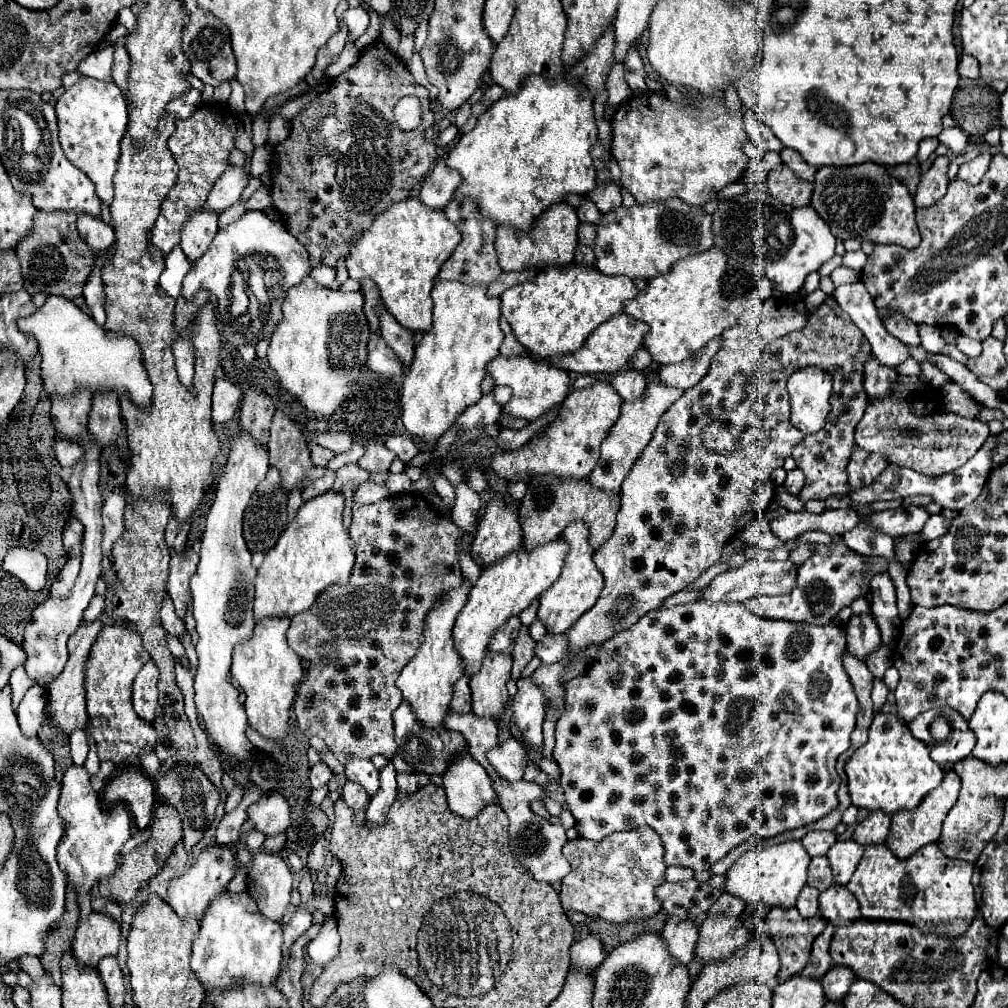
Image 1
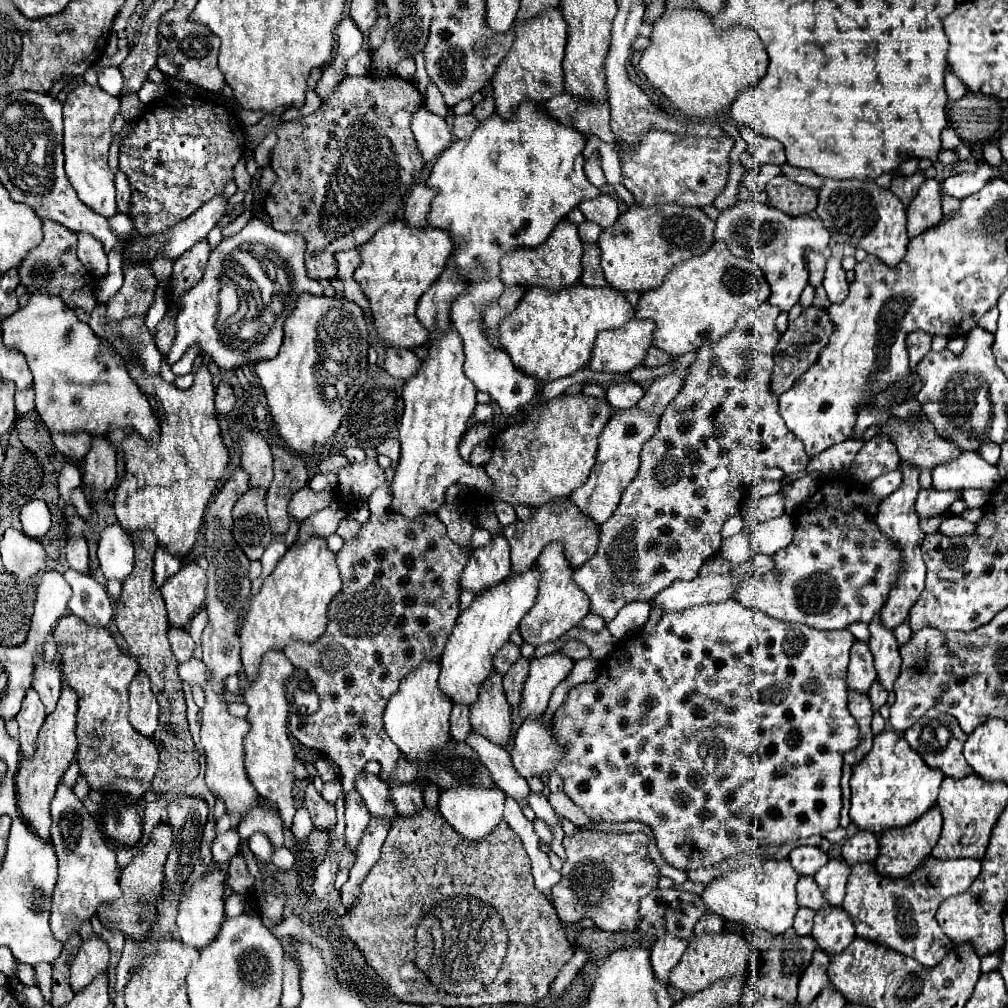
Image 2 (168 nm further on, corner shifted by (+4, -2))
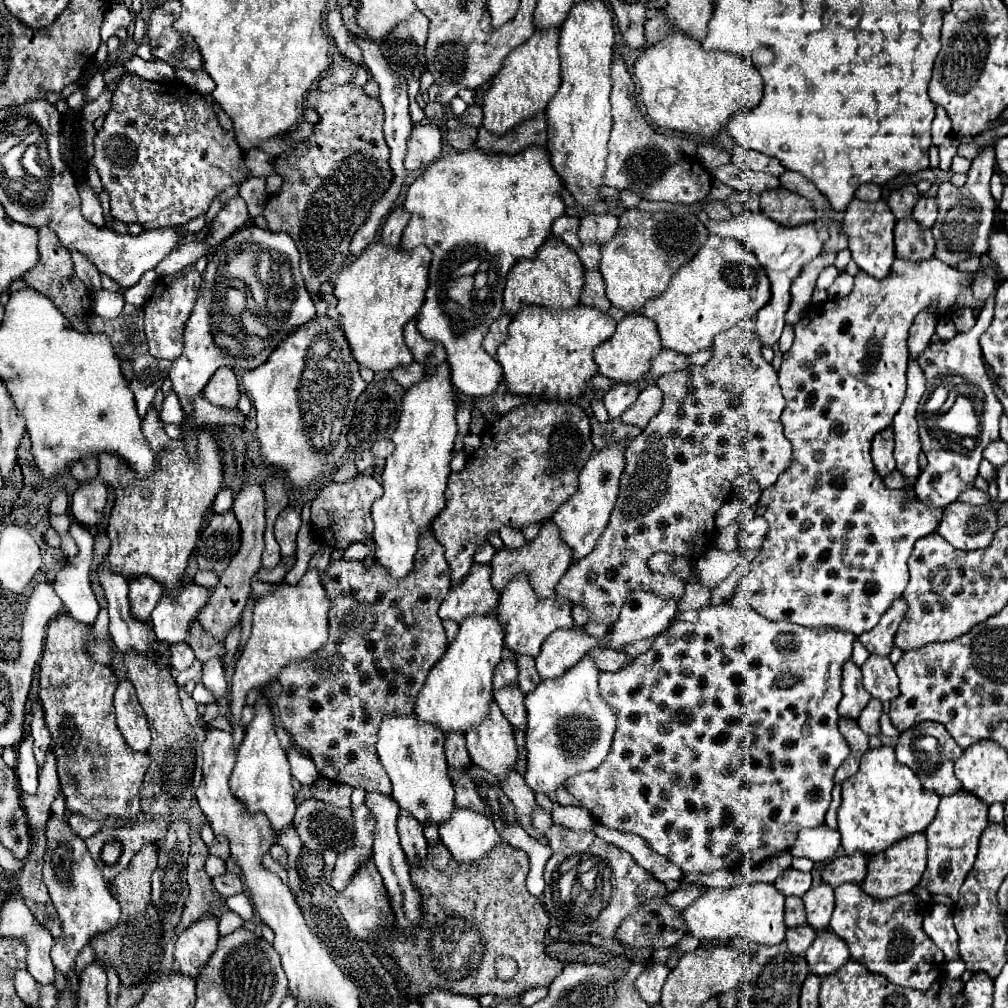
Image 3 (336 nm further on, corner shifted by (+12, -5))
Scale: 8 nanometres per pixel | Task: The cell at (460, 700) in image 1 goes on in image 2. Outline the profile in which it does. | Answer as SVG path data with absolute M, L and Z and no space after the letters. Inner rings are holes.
M454 705L454 707L452 707L450 733L452 733L454 741L464 743L466 737L468 737L468 733L472 731L472 729L470 729L470 721L468 721L468 713L470 713L470 709L464 707L464 705Z

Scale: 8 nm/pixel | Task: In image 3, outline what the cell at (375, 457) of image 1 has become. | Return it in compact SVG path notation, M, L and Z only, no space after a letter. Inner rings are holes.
M358 474L356 478L342 484L328 482L324 488L320 488L316 500L312 502L312 528L316 538L334 548L346 548L348 544L364 540L366 534L372 534L370 506L380 496L382 486L374 476Z

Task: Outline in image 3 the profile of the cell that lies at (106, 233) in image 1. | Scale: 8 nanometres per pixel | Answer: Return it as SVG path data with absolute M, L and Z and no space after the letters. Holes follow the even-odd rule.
M72 250L72 262L74 262L74 272L76 276L88 286L88 290L92 292L98 292L100 290L100 272L94 264L90 264L80 252Z

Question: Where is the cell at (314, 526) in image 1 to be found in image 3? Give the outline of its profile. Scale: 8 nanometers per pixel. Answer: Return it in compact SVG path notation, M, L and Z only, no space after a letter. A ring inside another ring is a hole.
M316 568L308 570L296 586L280 582L266 596L256 600L252 614L252 634L236 660L236 670L232 678L232 718L240 720L240 712L248 690L266 686L274 682L280 668L288 662L308 658L312 652L320 650L328 640L328 608L330 598L320 582Z

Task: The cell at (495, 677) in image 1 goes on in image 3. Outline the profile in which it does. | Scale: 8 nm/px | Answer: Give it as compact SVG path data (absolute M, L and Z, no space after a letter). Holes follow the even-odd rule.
M494 702L490 704L486 720L466 732L466 748L472 762L496 778L504 778L514 768L518 760L514 730Z

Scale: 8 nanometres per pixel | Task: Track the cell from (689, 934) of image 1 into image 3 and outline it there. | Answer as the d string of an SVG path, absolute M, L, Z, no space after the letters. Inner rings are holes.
M650 960L644 966L644 972L636 980L636 990L648 1004L656 1004L660 1000L660 990L670 974L670 968L664 962Z

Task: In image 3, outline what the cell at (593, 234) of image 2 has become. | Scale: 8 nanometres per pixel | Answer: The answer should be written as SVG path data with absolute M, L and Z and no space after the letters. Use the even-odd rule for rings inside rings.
M582 244L576 252L584 264L584 268L598 268L600 262L600 248L596 244Z

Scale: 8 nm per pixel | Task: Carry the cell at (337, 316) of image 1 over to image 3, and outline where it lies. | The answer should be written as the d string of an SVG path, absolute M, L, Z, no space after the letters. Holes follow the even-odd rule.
M324 314L314 316L304 326L298 326L290 336L286 336L286 340L278 344L278 348L262 366L244 374L242 384L256 408L256 438L260 440L260 452L266 462L280 466L296 488L312 486L324 478L328 480L332 474L330 470L336 470L340 466L340 460L346 452L346 432L352 422L354 404L366 388L366 382L358 372L358 362L352 356L352 348L344 336L344 330L340 328L338 318Z

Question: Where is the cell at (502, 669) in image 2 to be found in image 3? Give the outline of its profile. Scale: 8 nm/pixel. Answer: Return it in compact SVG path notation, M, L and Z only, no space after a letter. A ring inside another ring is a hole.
M502 660L496 668L494 668L494 690L512 684L518 680L518 668L514 660Z

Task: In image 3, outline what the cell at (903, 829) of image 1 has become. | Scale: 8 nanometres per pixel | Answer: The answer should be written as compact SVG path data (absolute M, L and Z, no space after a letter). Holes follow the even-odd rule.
M918 832L912 836L906 836L904 840L898 840L884 852L878 852L868 858L868 874L862 882L864 892L872 894L874 898L890 898L896 894L910 892L922 878L926 870L926 834Z

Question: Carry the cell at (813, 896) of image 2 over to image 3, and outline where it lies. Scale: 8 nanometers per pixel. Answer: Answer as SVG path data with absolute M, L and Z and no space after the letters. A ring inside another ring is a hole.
M788 896L786 898L786 914L784 914L784 920L786 920L786 926L788 928L800 926L800 924L806 922L806 912L804 912L802 898L796 898L796 896Z

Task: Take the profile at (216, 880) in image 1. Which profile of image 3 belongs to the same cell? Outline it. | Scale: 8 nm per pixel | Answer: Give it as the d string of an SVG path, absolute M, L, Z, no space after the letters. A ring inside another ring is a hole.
M206 914L204 918L190 924L184 932L180 932L174 944L174 960L178 970L196 978L216 950L218 938L218 920L212 914Z

